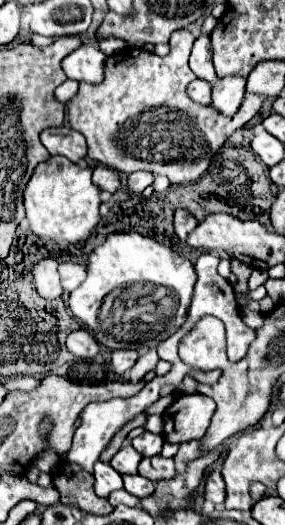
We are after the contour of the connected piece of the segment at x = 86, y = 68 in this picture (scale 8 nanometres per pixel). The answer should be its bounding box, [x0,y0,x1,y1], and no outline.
[63,44,107,84]

